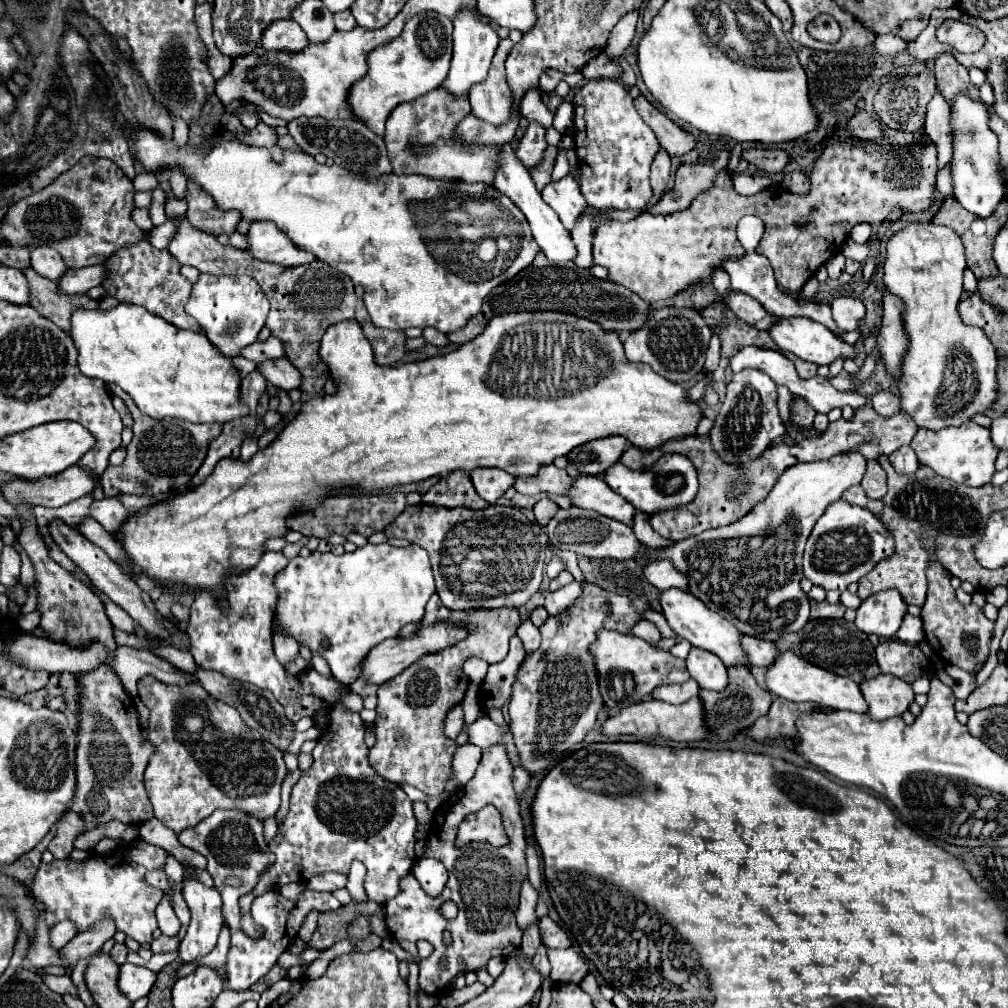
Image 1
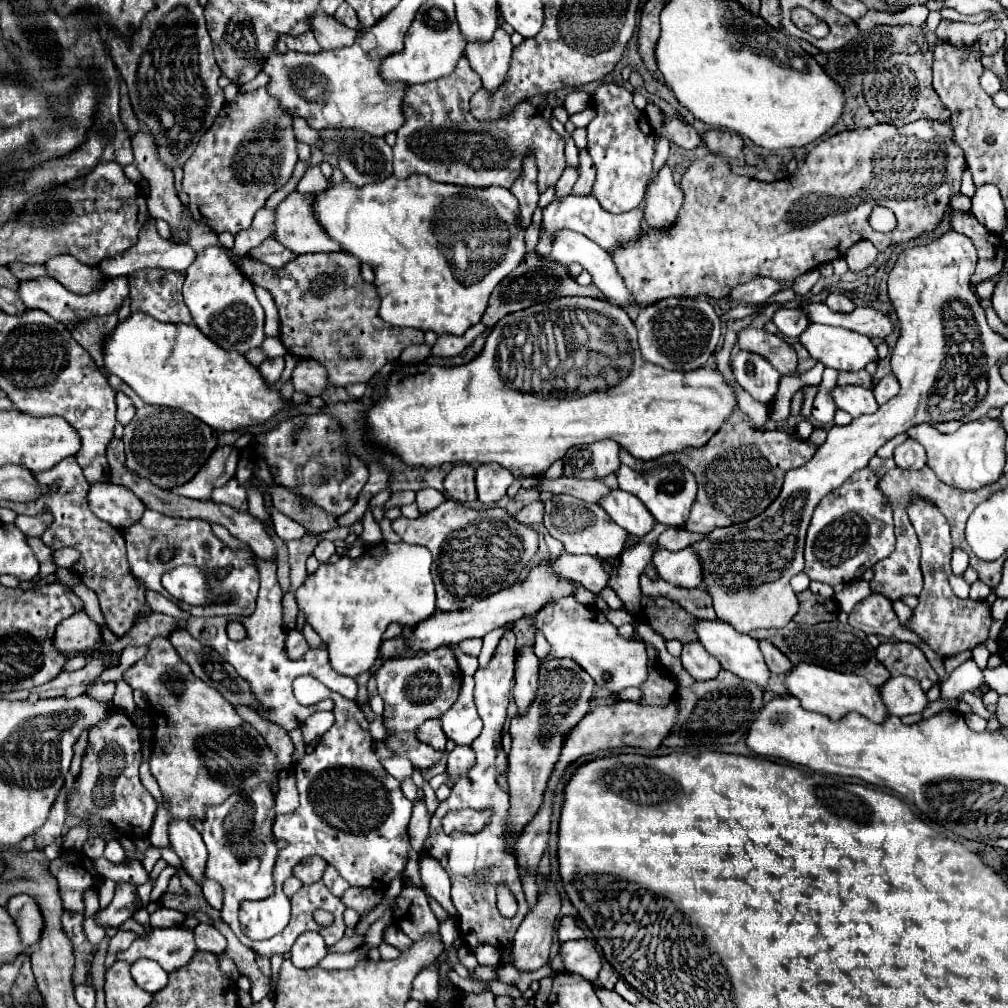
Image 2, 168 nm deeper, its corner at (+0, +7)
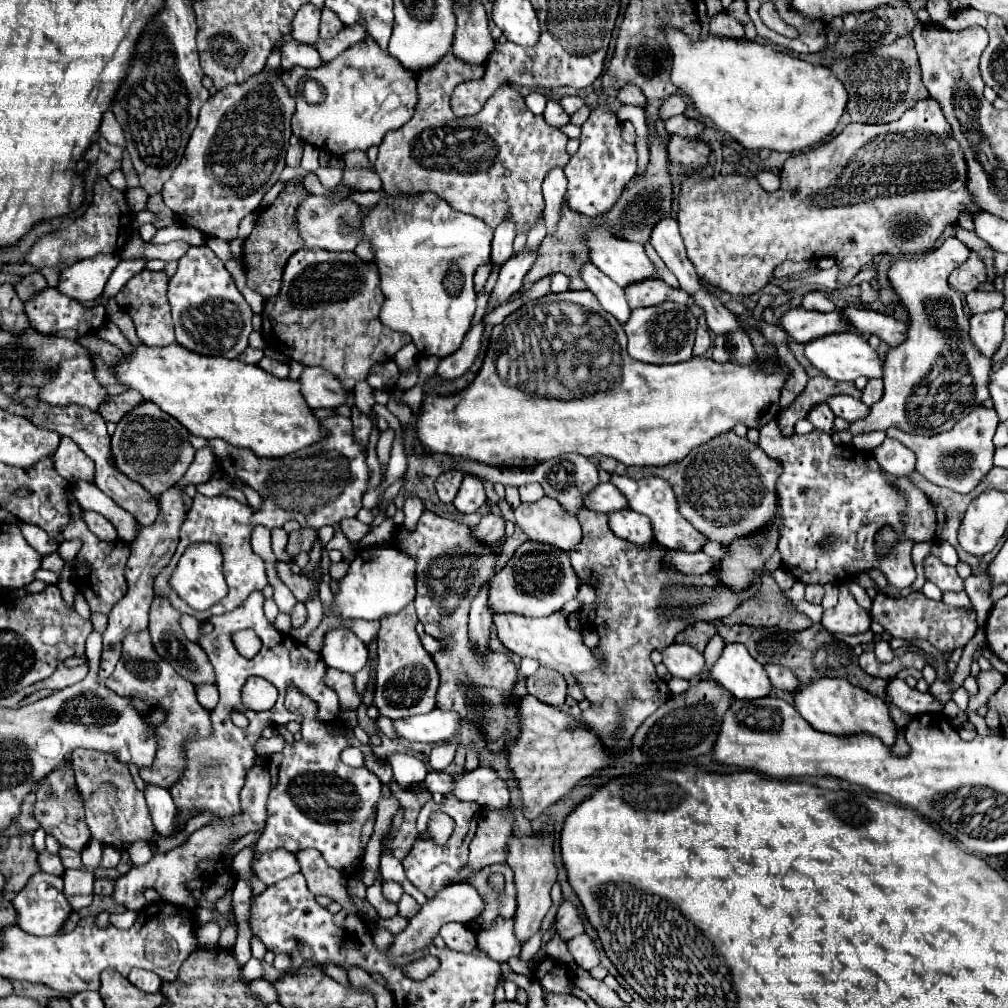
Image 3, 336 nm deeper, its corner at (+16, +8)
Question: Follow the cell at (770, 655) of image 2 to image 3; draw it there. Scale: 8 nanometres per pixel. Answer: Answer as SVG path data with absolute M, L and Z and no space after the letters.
M766 665L766 673L768 673L768 677L776 689L796 693L796 689L800 687L800 681L796 679L796 675L782 665Z

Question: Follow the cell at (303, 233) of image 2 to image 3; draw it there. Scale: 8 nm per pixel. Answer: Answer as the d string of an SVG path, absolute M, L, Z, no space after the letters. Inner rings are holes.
M310 195L308 199L302 201L296 219L298 219L300 237L304 239L306 247L320 247L320 249L326 249L326 251L354 251L356 245L362 241L362 237L360 237L362 215L360 215L360 207L352 199L336 201L336 199L328 199L328 197ZM342 225L352 227L352 233L348 237L344 237L340 233Z

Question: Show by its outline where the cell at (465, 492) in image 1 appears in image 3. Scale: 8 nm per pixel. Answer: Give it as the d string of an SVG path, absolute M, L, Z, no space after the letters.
M452 469L452 471L444 471L438 479L436 479L436 493L440 497L442 503L452 503L458 489L460 489L460 483L464 479L464 473L458 471L458 469Z

